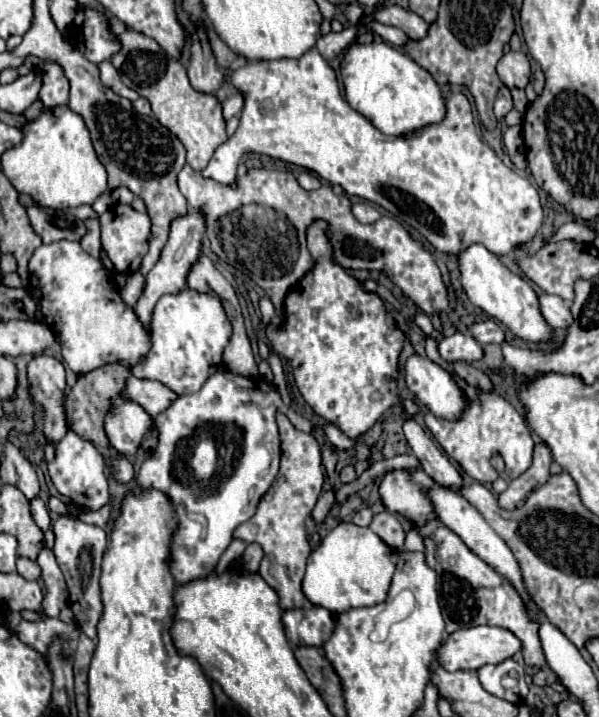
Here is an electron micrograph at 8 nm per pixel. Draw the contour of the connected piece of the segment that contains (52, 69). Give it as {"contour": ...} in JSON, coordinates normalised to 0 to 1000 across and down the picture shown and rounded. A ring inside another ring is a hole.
{"contour":[[[80,85],[70,96],[70,124],[67,124],[67,141],[83,152],[97,146],[114,144],[114,110],[104,99],[104,93],[90,85]]]}

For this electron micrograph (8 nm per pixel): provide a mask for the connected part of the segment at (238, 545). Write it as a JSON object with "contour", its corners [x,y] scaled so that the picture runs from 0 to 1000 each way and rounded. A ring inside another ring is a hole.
{"contour":[[[391,752],[384,760],[381,760],[381,766],[374,768],[374,774],[367,777],[367,785],[364,785],[364,791],[361,791],[361,796],[374,796],[377,791],[381,791],[381,785],[387,785],[407,766],[411,766],[411,755],[404,755],[404,752]]]}

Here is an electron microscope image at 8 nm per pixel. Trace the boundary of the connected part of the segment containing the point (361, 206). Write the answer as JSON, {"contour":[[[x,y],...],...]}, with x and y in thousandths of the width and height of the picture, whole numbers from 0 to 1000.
{"contour":[[[591,283],[588,286],[588,300],[601,311],[624,311],[624,308],[634,305],[634,297],[618,283]]]}

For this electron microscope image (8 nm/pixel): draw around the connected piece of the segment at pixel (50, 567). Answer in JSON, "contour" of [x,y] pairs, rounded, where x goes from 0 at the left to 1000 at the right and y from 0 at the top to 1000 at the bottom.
{"contour":[[[70,766],[63,774],[63,788],[70,794],[70,808],[77,816],[73,838],[67,852],[33,852],[43,866],[67,866],[77,861],[97,861],[97,855],[114,844],[114,821],[107,813],[107,802],[93,785],[93,777],[83,766]]]}

